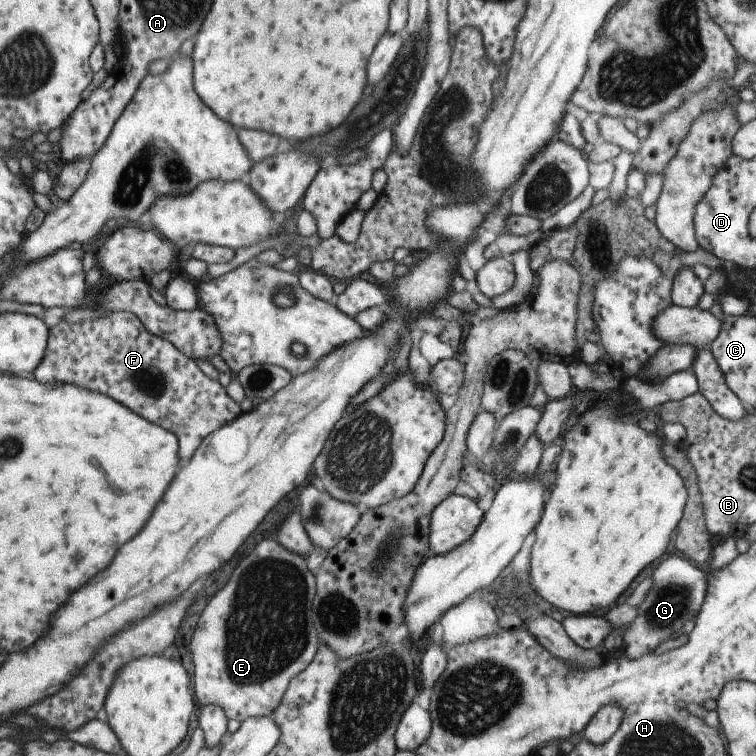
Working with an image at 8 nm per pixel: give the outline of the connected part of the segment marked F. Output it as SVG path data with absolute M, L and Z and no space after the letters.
M127 311L108 312L81 322L60 320L48 329L44 355L31 376L33 374L41 384L73 384L89 392L111 396L117 404L135 412L143 420L173 434L179 442L177 456L181 460L191 458L191 452L195 452L195 446L199 446L205 436L241 413L238 404L226 395L225 389L217 381L203 375L193 359L185 356L170 342L147 332L138 316Z

